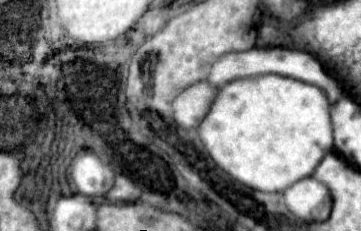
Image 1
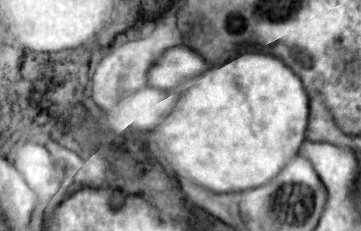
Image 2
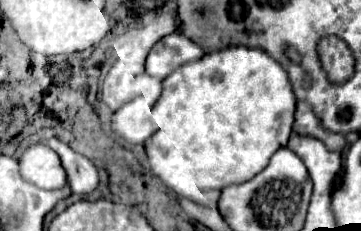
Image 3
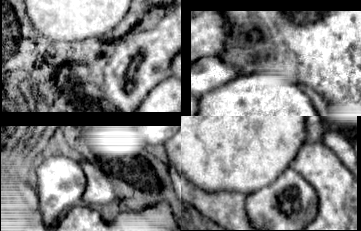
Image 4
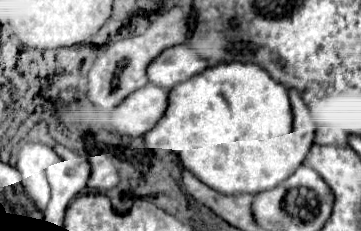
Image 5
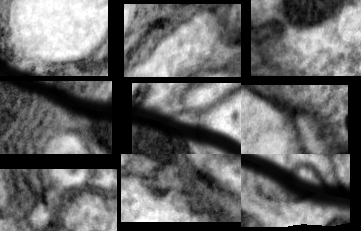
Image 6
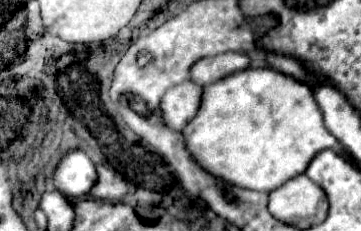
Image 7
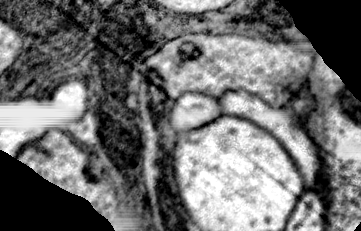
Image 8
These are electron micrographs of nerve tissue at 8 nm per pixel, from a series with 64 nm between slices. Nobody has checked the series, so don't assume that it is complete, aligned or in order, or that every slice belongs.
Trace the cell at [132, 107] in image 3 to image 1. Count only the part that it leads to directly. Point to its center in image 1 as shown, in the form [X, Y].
[192, 108]

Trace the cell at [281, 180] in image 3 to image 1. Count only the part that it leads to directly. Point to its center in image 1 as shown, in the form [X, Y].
[310, 199]

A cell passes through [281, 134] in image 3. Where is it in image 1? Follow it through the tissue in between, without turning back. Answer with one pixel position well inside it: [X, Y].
[269, 133]

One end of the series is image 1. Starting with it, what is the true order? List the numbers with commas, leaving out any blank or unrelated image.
1, 8, 7, 6, 4, 5, 2, 3

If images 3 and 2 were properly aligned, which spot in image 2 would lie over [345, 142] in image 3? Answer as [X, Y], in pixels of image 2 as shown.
[357, 146]

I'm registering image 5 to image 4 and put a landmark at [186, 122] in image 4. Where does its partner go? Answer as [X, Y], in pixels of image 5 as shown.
[178, 125]

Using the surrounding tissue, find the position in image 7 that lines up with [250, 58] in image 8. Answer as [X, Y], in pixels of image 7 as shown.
[198, 27]

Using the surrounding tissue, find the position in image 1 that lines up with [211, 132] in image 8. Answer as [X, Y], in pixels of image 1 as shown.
[215, 109]

